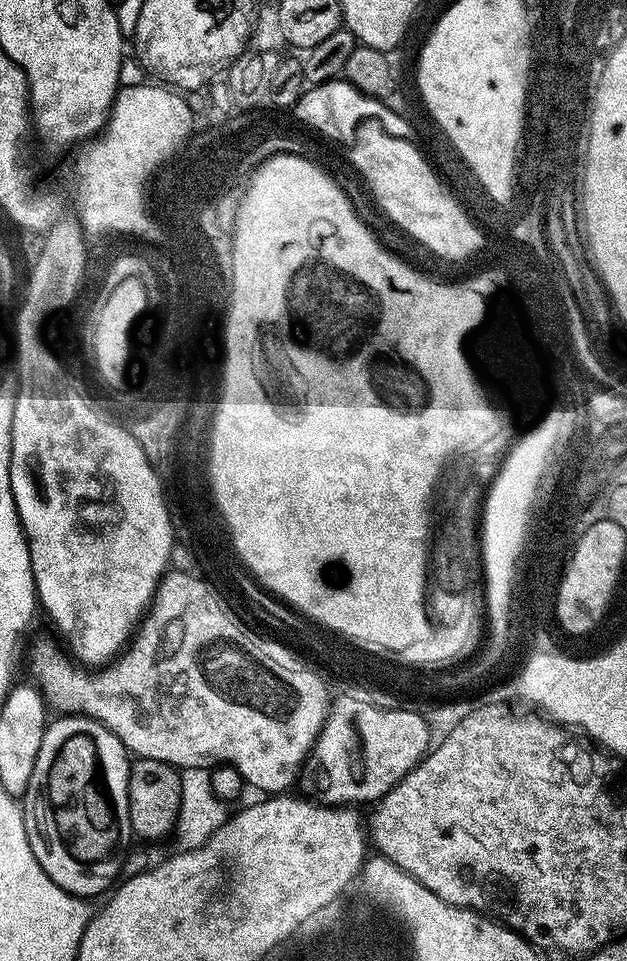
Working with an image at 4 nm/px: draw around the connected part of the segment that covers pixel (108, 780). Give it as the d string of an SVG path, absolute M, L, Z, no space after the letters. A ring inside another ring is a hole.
M60 714L44 729L44 733L42 734L42 746L38 746L38 758L34 758L34 774L30 774L30 786L22 797L24 825L28 831L30 850L34 850L34 858L38 858L38 862L42 866L42 870L45 874L52 879L55 884L62 886L62 890L66 890L71 896L93 898L92 896L98 895L99 892L105 891L104 893L107 893L109 889L117 883L116 875L119 874L120 868L122 872L122 869L125 867L126 861L130 855L130 849L133 847L131 844L134 843L132 827L130 826L130 814L128 813L129 767L130 753L128 749L125 748L124 743L117 738L105 724L99 724L97 720L92 720L89 716Z

